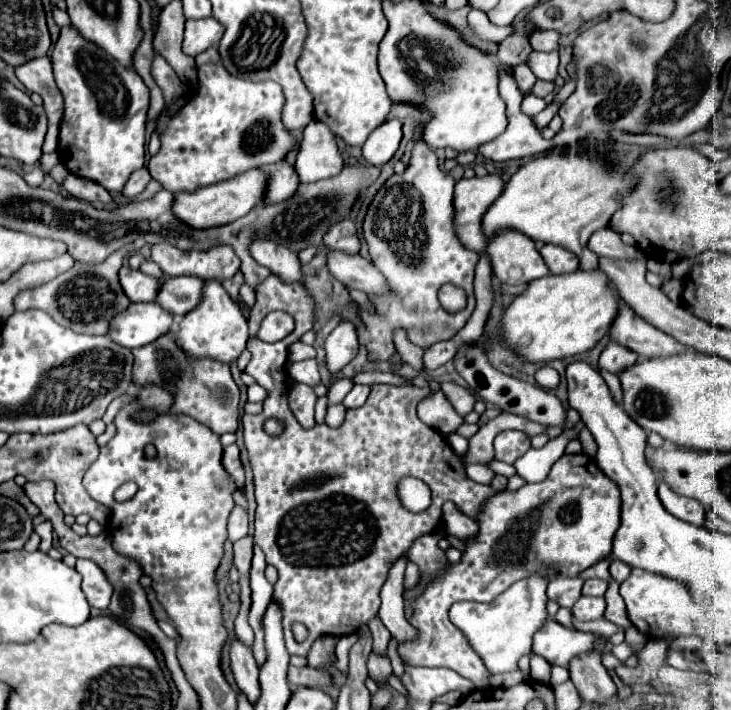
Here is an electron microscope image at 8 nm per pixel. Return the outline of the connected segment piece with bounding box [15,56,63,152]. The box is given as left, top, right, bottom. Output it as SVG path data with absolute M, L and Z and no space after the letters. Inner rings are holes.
M49 56L29 60L27 64L19 66L15 74L29 92L37 92L43 98L45 112L49 118L49 132L45 136L43 152L55 152L59 142L59 126L63 118L63 96L53 80Z

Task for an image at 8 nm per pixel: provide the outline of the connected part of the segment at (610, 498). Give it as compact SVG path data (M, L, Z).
M563 454L551 468L547 480L539 484L525 484L517 492L503 490L489 504L485 504L485 512L477 518L479 536L473 544L465 544L467 550L459 564L453 564L447 574L427 584L425 592L415 600L413 618L409 620L417 630L419 638L415 642L399 644L399 656L405 664L413 666L445 666L465 676L475 684L475 688L488 688L490 673L483 660L475 650L469 650L469 642L465 634L449 622L449 608L459 600L473 602L493 602L497 594L509 588L513 582L523 576L539 574L539 570L557 568L559 574L577 576L581 570L605 560L611 552L611 540L621 522L621 492L619 486L609 480L595 464L595 460L587 454Z

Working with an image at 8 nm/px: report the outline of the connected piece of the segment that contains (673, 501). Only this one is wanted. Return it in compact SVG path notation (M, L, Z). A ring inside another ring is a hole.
M659 482L657 494L659 494L661 504L663 504L675 518L679 518L679 520L683 520L683 522L689 522L689 524L695 524L695 526L703 526L706 515L703 504L697 504L697 500L673 492L667 482Z

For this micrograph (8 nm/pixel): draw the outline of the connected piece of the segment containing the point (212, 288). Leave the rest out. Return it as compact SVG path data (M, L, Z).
M205 282L205 298L201 298L201 304L183 316L177 330L173 332L173 338L177 340L177 346L191 358L211 358L219 360L223 364L235 362L241 352L245 350L249 332L247 322L241 314L241 308L229 298L229 294L223 290L221 282Z

